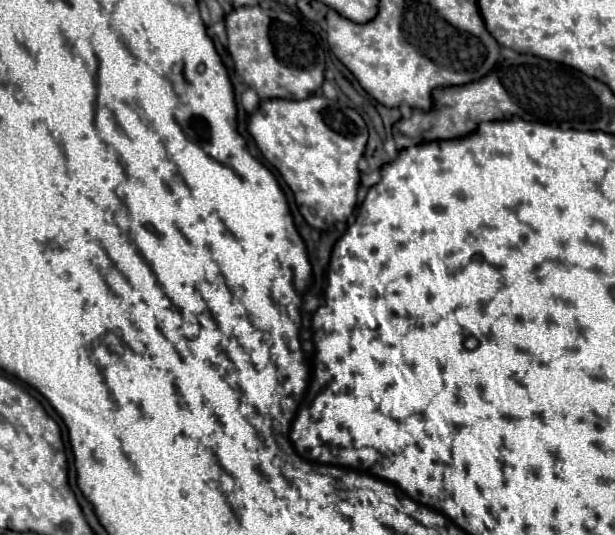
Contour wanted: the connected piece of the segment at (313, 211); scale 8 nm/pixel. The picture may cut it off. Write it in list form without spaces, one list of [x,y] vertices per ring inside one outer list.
[[[320,94],[304,100],[270,98],[248,116],[248,132],[256,140],[262,156],[280,172],[294,192],[304,220],[326,230],[338,220],[346,220],[356,206],[356,190],[360,182],[358,160],[364,154],[368,130],[362,116],[352,108],[340,108]]]

